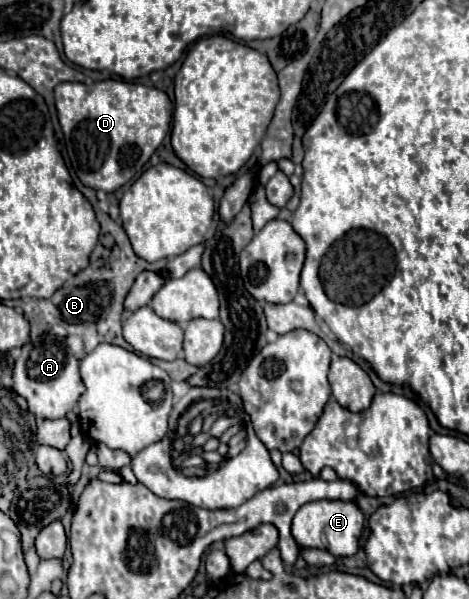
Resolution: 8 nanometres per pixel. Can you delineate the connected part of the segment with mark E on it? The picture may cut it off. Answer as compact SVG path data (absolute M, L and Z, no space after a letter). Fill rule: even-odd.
M313 501L303 505L293 517L293 537L301 549L323 549L337 557L349 557L359 549L359 535L363 529L363 515L355 503L349 501Z

